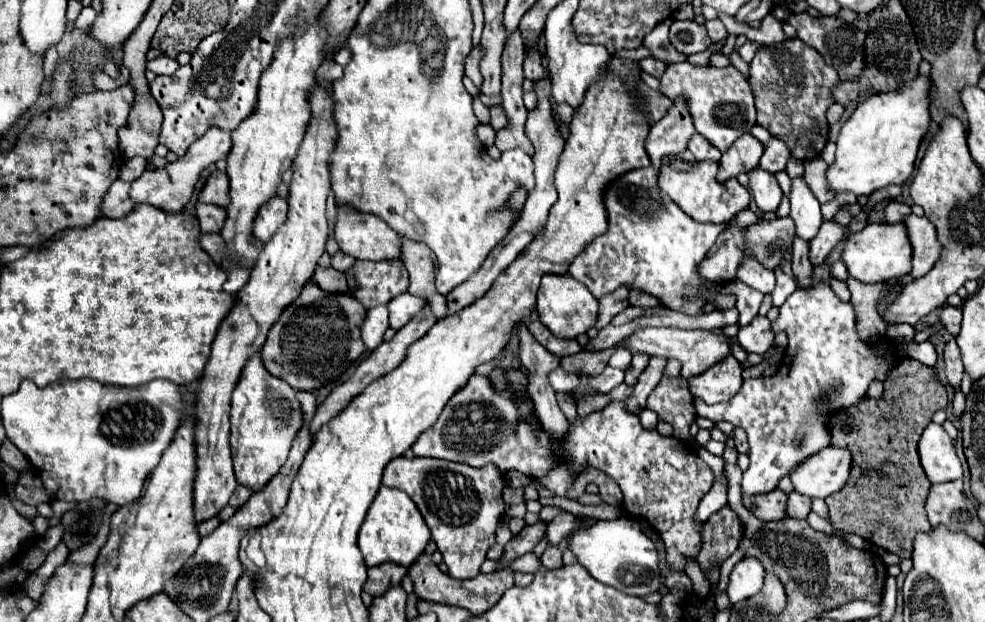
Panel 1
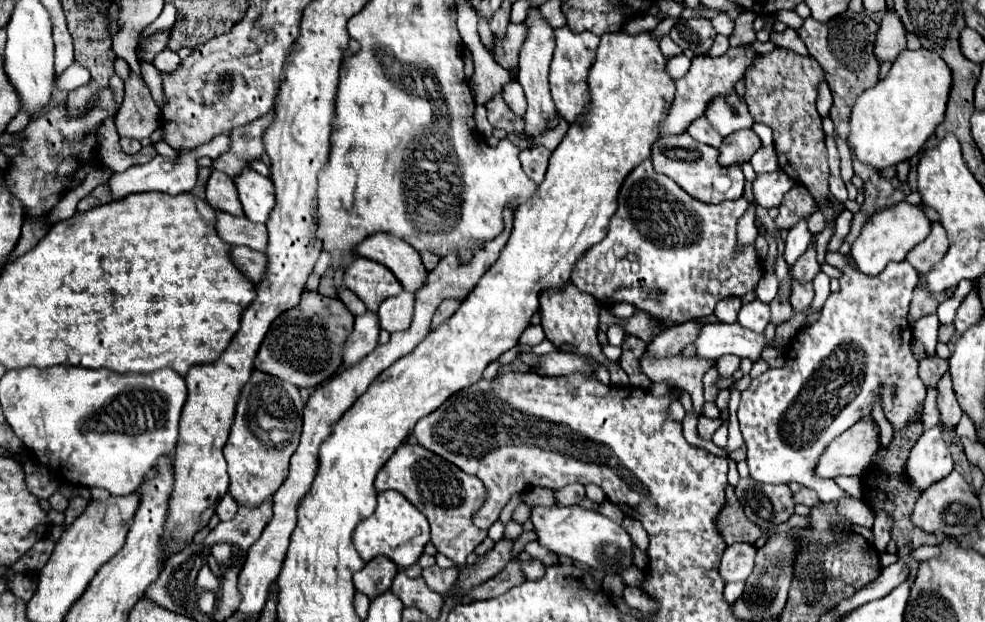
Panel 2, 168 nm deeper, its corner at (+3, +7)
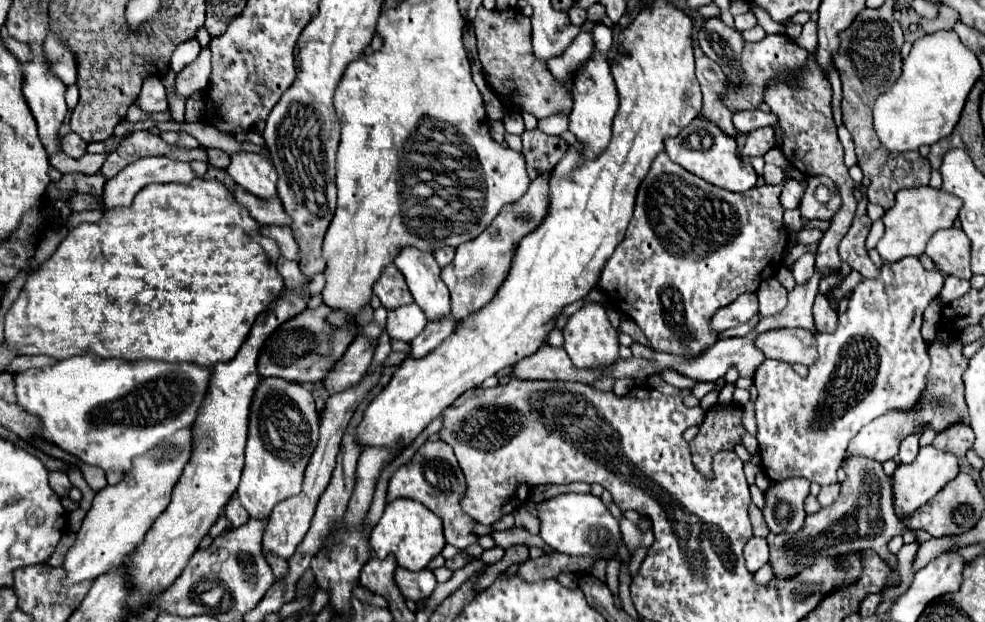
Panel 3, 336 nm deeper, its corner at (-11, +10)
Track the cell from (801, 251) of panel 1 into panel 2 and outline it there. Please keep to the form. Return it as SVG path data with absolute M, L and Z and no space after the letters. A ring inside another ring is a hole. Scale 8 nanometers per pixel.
M792 281L790 285L790 303L794 307L794 311L804 311L814 299L814 287L812 281L800 283L800 281Z

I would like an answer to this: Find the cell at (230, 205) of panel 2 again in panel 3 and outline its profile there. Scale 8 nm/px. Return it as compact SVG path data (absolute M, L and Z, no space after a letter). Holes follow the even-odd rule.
M236 186L234 196L244 208L248 208L252 218L256 218L256 222L260 222L264 226L274 226L274 224L282 226L282 224L290 224L292 222L278 196L270 198L270 200L264 200L264 198L258 198L258 196L246 192L240 186ZM278 202L280 202L280 210L278 210Z

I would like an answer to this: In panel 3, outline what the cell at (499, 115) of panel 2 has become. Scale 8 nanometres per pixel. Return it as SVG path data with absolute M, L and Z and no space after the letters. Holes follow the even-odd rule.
M538 128L534 132L524 132L522 144L524 144L522 154L526 158L530 180L538 178L542 172L554 170L560 158L564 158L568 152L568 144L564 140L560 140L558 136L548 136Z

